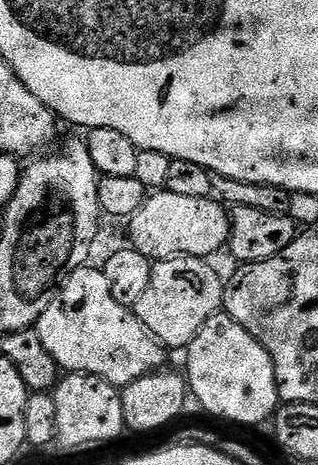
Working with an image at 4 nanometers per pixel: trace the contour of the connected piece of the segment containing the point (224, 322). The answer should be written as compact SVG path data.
M218 312L199 328L195 340L184 351L185 370L188 389L197 397L197 402L213 418L222 418L225 422L238 422L241 426L257 426L260 422L268 423L279 409L277 397L277 381L275 380L275 364L243 328L231 316Z

